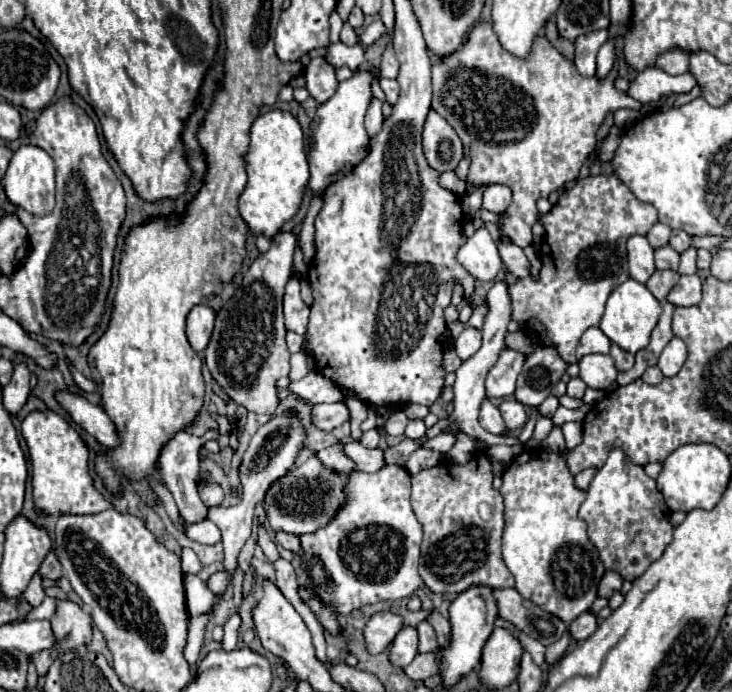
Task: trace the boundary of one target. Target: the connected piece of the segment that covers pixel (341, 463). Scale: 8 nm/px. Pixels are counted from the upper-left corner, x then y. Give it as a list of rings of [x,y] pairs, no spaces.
[[[338,442],[336,444],[332,444],[332,446],[328,446],[328,448],[324,448],[322,452],[318,452],[316,456],[318,456],[318,460],[328,468],[328,470],[332,470],[332,472],[336,472],[336,474],[348,474],[350,470],[354,470],[354,462],[350,462],[350,458],[346,458],[344,454],[342,454],[342,450],[338,450]]]

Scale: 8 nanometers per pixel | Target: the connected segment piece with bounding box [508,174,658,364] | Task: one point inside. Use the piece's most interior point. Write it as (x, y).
(586, 231)

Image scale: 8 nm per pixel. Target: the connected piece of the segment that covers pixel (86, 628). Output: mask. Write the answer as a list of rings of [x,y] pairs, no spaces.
[[[56,600],[56,612],[50,620],[54,622],[54,634],[66,634],[70,650],[92,640],[92,618],[76,602]]]

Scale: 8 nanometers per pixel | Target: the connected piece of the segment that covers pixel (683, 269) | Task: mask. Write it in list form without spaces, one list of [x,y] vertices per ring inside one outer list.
[[[689,247],[680,256],[678,272],[682,275],[691,275],[697,272],[696,267],[697,249]]]

